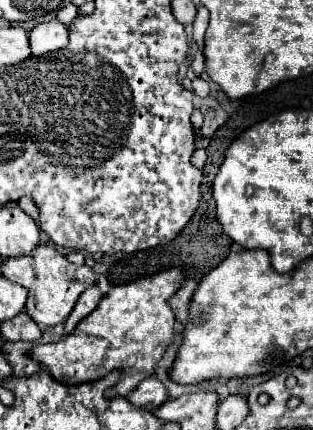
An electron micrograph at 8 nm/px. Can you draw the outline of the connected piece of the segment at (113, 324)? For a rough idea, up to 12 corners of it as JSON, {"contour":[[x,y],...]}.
{"contour":[[171,268],[113,286],[73,334],[33,346],[57,382],[119,370],[117,396],[171,344]]}

